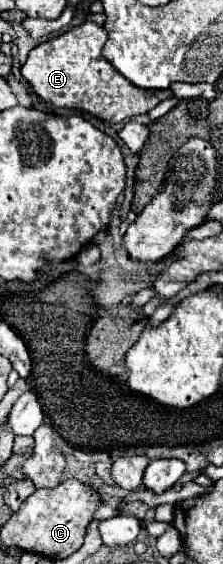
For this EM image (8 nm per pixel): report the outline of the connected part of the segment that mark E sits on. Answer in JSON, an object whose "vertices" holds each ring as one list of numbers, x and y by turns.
{"vertices":[[83,22,67,30,65,34,51,38,29,52,27,62,21,66,23,78,31,88,49,104,57,108,83,110,95,118,107,122,123,122,137,114,147,114,173,92,167,90,145,90,133,86,125,76,121,76,101,54,107,40,107,30,93,22]]}

